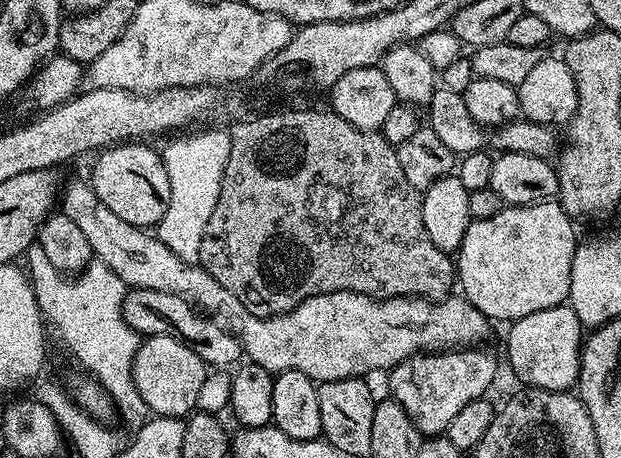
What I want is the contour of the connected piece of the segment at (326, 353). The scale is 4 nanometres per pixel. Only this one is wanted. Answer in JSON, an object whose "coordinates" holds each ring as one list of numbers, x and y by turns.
{"coordinates":[[85,180,74,181,66,190,64,189,65,188,63,188,60,193,60,211,64,215,68,215,68,219,72,219,72,223,76,223,76,227,80,227,81,233,88,238,88,247,92,247,94,257,97,258,97,260,103,261,125,285,130,289,155,289,156,291,168,291,172,295,180,295,186,301,189,301,191,305,213,317,218,324,223,325,230,333,234,334,234,336,238,338,238,342,242,345,243,354,245,354,253,364,264,367,269,373,275,375,283,373,284,371,304,371,304,375,308,375,316,383,339,381,340,379,348,379,349,377,361,378,363,375,366,375,362,373,370,373,373,369,389,371,393,369,395,365,399,365,404,359,413,357,415,353,433,353,435,351,445,351,448,349,481,346,483,342,485,342,482,340,489,335,490,328,492,328,490,318,485,317,475,305,470,304,465,296,462,295,451,295,442,301,428,301,424,297,383,297,379,299,369,297,363,293,336,291,335,293,321,293,315,297,304,299,292,311,281,313,275,317,257,317,256,315,252,315,248,309,244,307,244,303,240,303,240,299,236,299,236,295,232,295,230,291,224,291,224,287,220,287,220,283,216,283,216,279,212,279,212,275,208,275,208,271,204,271,201,265,180,259,180,255,173,253,169,246,162,242,159,236,154,234,153,237,153,235,150,234,153,232,147,231,146,229,138,229,132,223,124,223,124,219,120,219,120,215,115,215,113,211,108,211,108,207,104,207,104,203,100,203,100,199,96,195,94,188]]}

